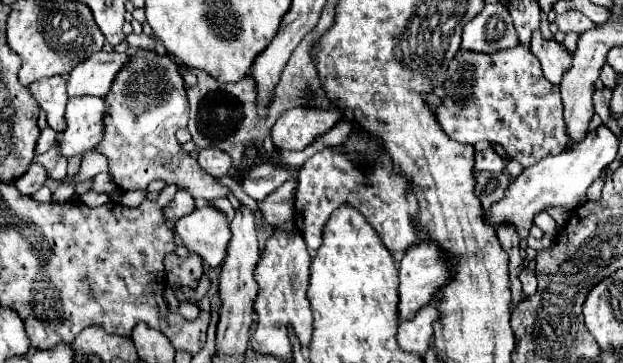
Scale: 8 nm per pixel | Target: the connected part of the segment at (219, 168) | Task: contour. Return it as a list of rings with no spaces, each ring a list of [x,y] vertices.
[[[216,147],[200,149],[198,163],[212,177],[224,177],[224,175],[228,175],[228,171],[232,167],[232,159],[228,157],[228,153],[224,153],[224,151],[216,149]]]

